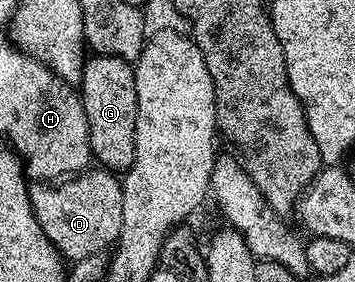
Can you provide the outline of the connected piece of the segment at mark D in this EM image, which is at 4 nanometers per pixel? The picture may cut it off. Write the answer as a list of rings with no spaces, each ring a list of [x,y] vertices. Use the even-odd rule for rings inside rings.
[[[94,166],[61,182],[31,183],[29,189],[32,214],[40,224],[40,230],[44,232],[48,242],[52,242],[54,249],[61,252],[67,261],[88,258],[88,254],[106,252],[111,246],[117,245],[120,226],[124,222],[124,198],[122,181],[115,173],[101,166]]]

